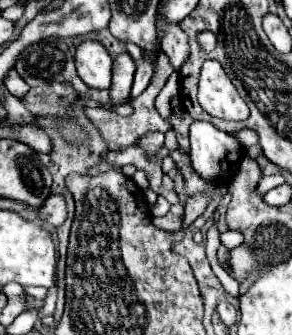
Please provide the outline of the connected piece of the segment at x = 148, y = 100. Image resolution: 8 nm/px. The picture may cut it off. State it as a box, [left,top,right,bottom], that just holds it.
[86,53,172,149]

